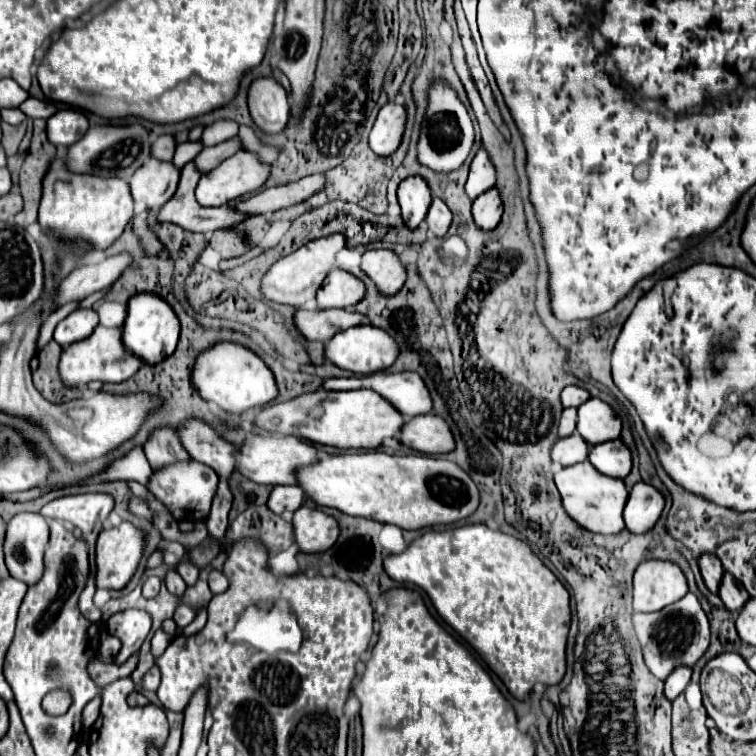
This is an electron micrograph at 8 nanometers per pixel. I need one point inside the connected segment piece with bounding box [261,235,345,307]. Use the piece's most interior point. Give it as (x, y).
(293, 280)

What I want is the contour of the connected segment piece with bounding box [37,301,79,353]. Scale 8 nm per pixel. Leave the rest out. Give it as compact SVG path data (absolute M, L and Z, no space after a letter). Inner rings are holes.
M73 301L44 317L37 340L37 353L53 338L53 332L57 324L76 310L78 305L79 301Z

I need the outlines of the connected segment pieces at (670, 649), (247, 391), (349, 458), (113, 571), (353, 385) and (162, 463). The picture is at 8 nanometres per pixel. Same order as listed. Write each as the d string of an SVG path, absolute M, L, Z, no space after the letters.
M687 593L683 599L655 613L633 613L633 629L641 643L647 669L661 681L665 681L677 667L695 667L705 655L711 639L707 615L693 593Z
M219 343L199 357L195 363L195 385L207 401L213 401L229 413L243 413L277 397L277 385L267 365L255 353L235 343Z
M381 451L321 455L315 463L297 467L295 479L305 497L321 507L339 509L345 515L361 515L381 523L393 523L401 529L423 529L431 525L453 523L469 517L479 505L479 491L471 477L459 469L459 465L447 459L433 459L425 455L387 455Z
M129 521L105 529L97 539L97 587L123 589L145 551L145 533Z
M373 373L363 377L327 377L323 379L323 389L327 391L351 391L351 389L373 389L403 417L415 417L419 413L431 413L431 397L423 379L417 373Z
M159 429L153 433L149 443L143 447L149 465L159 471L167 465L179 463L179 461L191 461L191 455L183 447L183 443L177 439L177 435L171 429Z

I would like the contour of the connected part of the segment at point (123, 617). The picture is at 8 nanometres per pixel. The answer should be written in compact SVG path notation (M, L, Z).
M125 609L108 619L108 631L121 641L121 649L115 655L115 663L121 665L133 655L151 631L151 615L143 609Z

